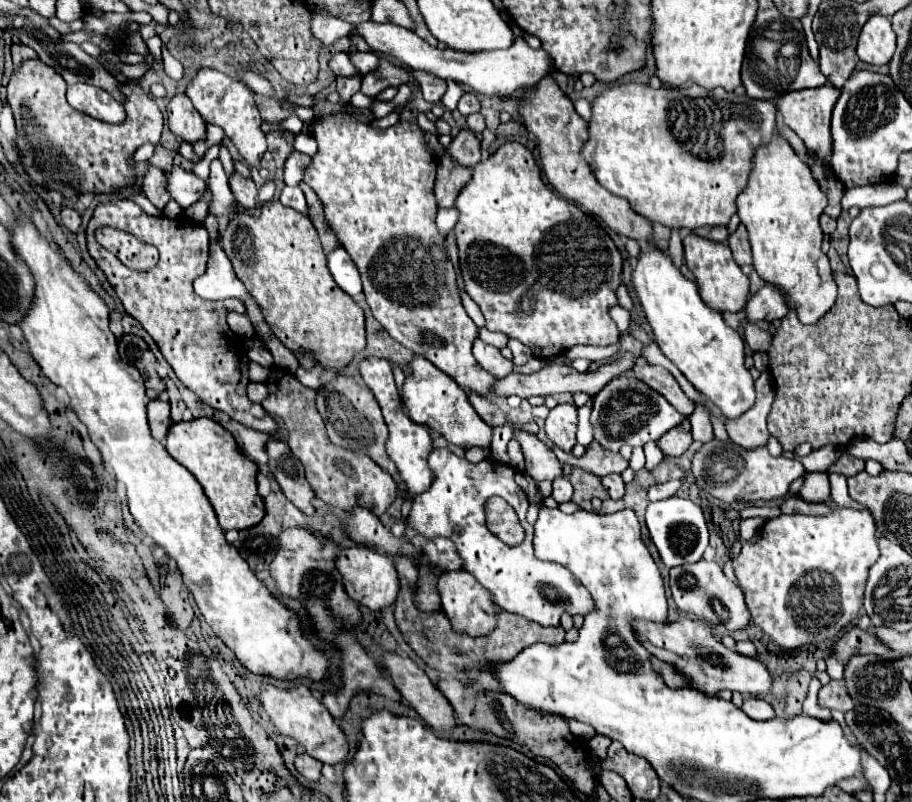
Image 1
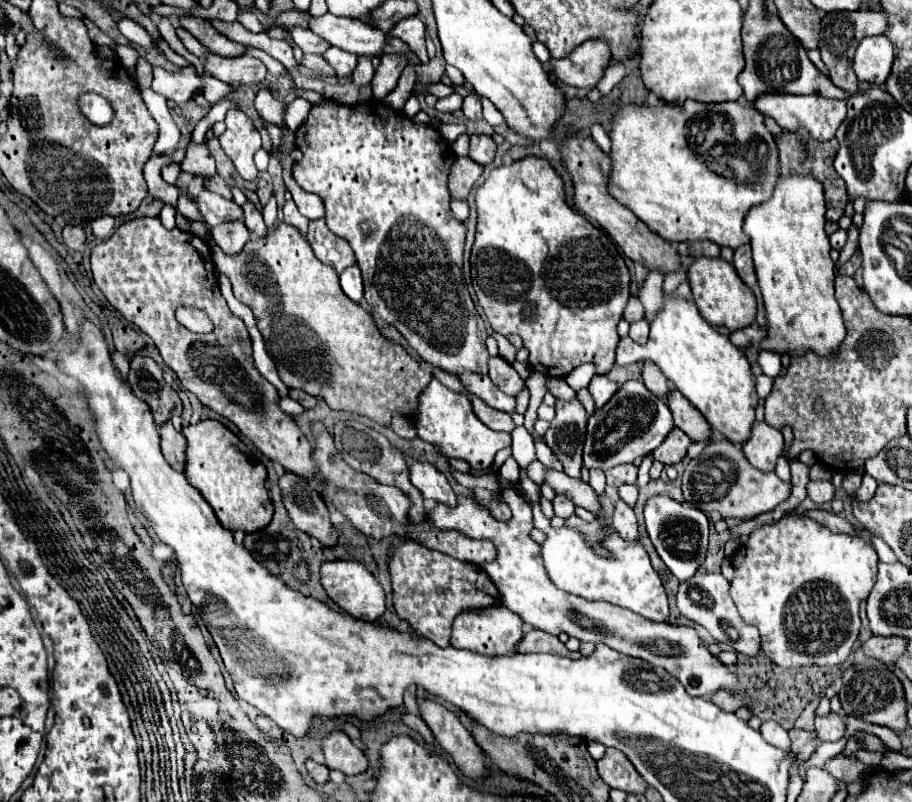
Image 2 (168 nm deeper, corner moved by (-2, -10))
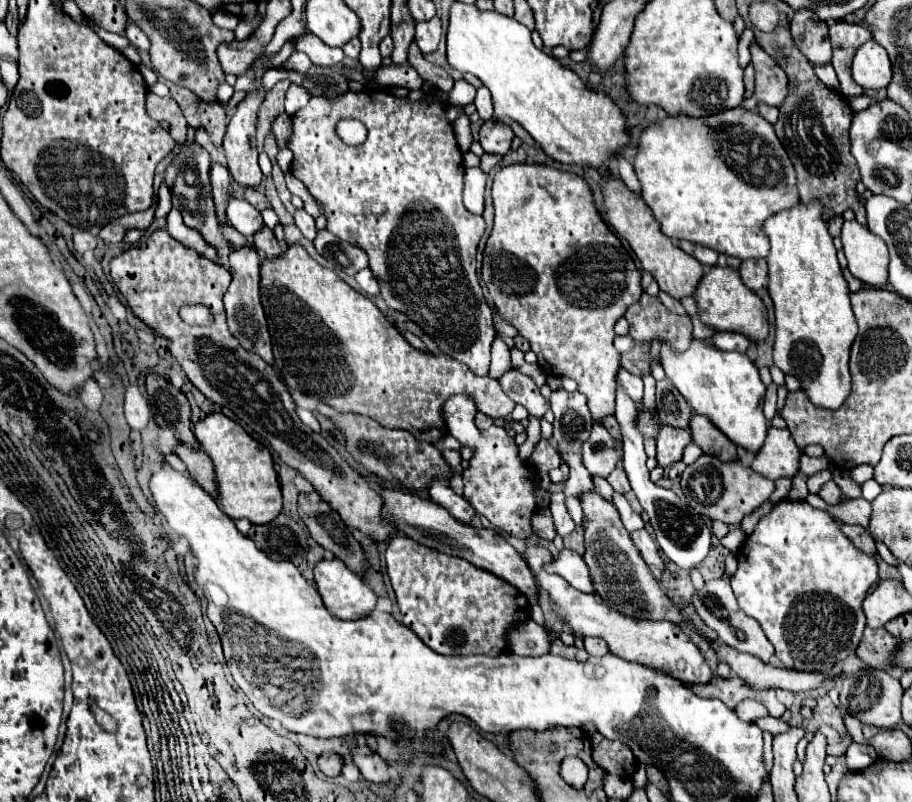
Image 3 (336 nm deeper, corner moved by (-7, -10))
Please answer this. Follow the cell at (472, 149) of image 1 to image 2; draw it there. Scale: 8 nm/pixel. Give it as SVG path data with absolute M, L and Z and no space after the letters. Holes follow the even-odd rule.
M470 136L470 158L478 164L490 164L496 154L496 142L492 136Z

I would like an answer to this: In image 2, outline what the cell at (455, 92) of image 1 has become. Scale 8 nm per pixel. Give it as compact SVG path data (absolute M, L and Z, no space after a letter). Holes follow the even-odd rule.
M418 16L400 20L400 24L396 24L390 34L404 40L408 44L408 48L420 58L420 62L429 62L426 44L424 44L424 22Z

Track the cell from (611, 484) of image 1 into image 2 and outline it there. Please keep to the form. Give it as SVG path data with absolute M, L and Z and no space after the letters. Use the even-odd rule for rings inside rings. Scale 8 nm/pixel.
M618 500L618 504L616 504L616 512L612 516L612 526L620 536L624 536L624 540L638 540L638 524L636 524L634 510L628 504L624 504L622 500Z

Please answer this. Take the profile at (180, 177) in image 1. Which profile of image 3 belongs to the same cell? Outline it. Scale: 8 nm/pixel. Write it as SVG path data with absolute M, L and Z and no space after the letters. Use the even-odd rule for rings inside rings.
M239 198L227 200L227 222L247 238L251 238L263 226L259 210L253 208L247 200Z

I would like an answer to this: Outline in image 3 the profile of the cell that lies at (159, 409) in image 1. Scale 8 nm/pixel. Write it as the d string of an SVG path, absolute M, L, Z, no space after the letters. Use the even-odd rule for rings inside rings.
M181 442L175 446L175 454L185 462L187 472L191 474L191 478L203 490L207 490L213 498L217 498L215 474L213 474L213 462L211 462L211 458L205 452L201 452L199 448L191 448L191 446L185 446Z

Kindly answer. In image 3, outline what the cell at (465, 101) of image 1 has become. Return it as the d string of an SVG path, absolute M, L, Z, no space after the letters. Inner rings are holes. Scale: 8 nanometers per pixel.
M481 86L477 90L477 96L475 96L475 106L477 106L477 112L483 120L489 120L491 114L493 114L493 102L491 102L491 94L485 86Z

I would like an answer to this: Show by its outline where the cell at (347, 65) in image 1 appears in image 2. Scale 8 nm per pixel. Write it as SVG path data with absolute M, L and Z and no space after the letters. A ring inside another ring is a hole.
M304 54L300 58L300 66L306 66L308 70L312 70L316 76L334 76L334 70L330 68L330 64L326 64L326 60L318 54Z

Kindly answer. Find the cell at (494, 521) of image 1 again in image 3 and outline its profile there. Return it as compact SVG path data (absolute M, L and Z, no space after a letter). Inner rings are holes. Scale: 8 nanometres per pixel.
M465 394L449 396L443 404L447 434L457 438L461 446L469 446L473 450L469 468L467 472L463 472L463 484L465 484L463 496L493 526L517 538L525 538L531 532L531 514L537 508L531 492L533 470L525 468L525 464L517 458L517 446L505 428L491 426L489 430L479 430L475 426L475 414L477 414L475 402Z

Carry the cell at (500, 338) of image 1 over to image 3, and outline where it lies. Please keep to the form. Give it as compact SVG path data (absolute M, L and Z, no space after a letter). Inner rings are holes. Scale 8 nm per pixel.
M497 338L493 342L493 346L491 346L491 370L489 370L489 376L493 376L497 380L509 368L511 368L509 348L501 338Z

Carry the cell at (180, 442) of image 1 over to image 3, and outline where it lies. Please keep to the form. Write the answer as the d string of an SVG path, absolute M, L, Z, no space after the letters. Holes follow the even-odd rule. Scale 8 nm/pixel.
M223 414L205 416L193 426L193 432L213 460L221 510L233 520L247 518L251 524L269 524L281 512L281 490L269 450Z

